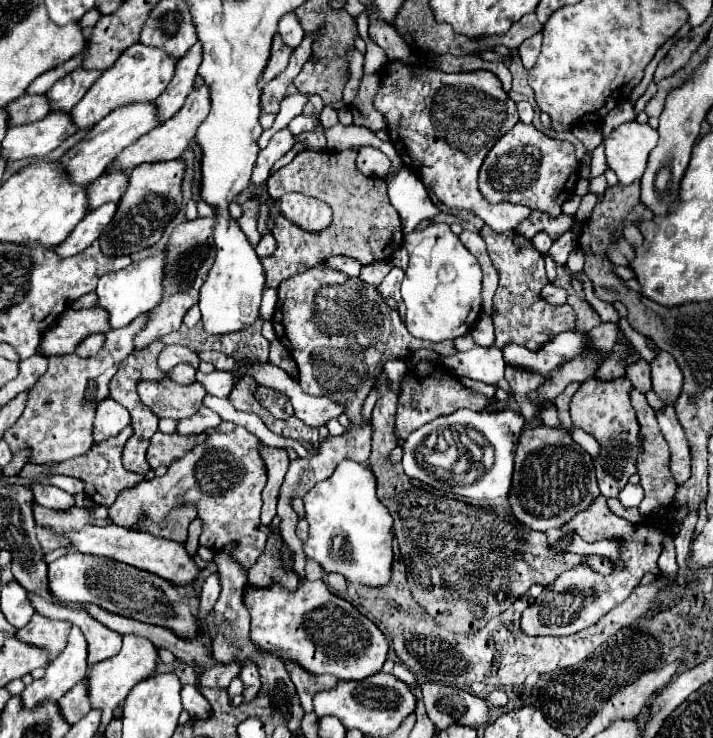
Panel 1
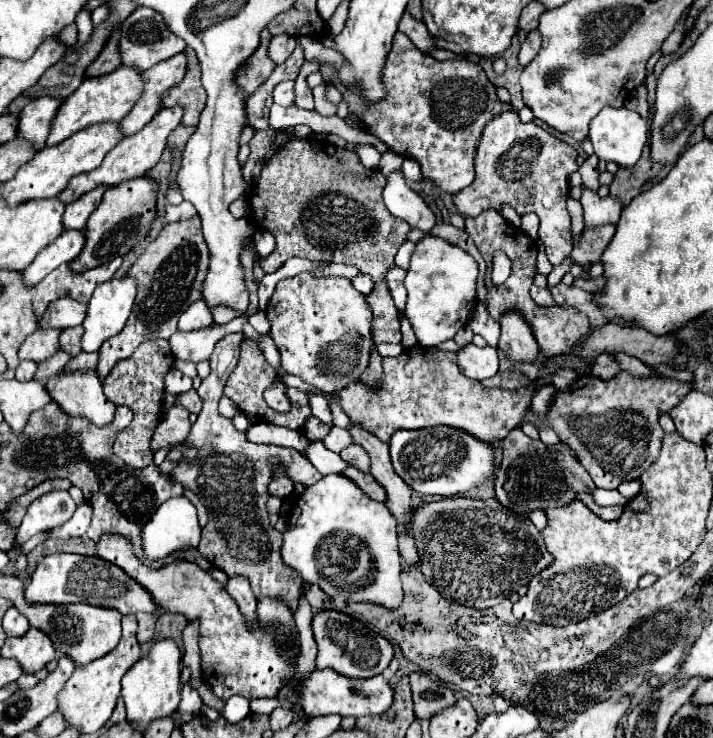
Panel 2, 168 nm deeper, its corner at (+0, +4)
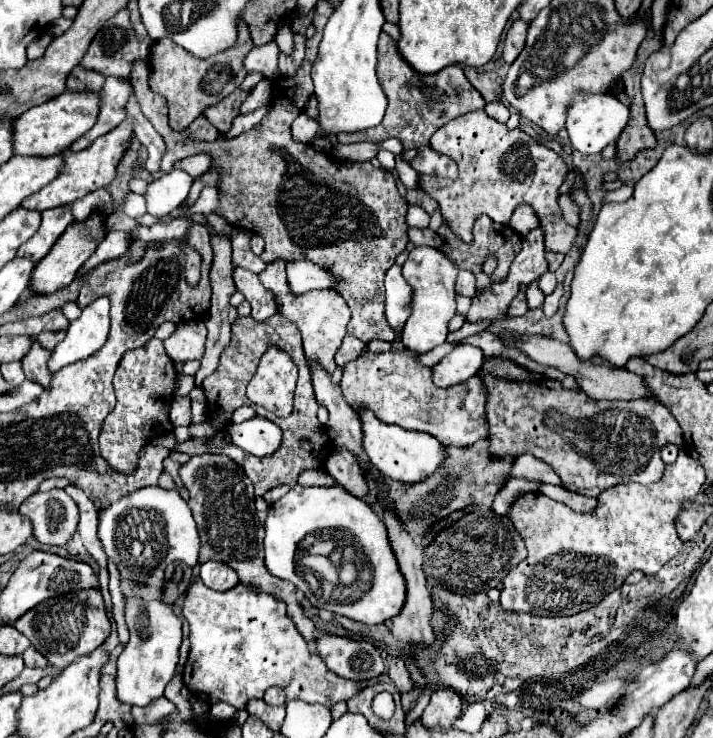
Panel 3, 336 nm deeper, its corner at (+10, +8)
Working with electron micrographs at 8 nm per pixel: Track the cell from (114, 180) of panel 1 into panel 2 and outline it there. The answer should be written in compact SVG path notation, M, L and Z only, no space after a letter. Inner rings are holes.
M101 185L99 189L93 189L91 193L83 193L79 201L73 201L67 205L65 215L63 215L63 225L65 229L83 229L87 225L87 217L97 209L103 193L107 191L107 185Z

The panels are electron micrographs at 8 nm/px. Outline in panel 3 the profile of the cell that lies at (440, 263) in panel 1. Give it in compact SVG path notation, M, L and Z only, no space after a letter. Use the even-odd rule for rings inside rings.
M415 247L409 253L409 259L403 265L403 277L409 285L413 285L413 313L403 327L403 345L415 353L427 353L433 347L441 345L447 339L447 323L455 315L455 279L457 279L457 265L449 261L441 251L435 247Z

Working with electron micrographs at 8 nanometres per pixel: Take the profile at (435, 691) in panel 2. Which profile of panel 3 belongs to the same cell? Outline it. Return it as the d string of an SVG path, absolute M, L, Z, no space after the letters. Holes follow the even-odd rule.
M387 655L385 663L387 663L387 675L391 677L391 681L395 683L395 687L397 687L399 693L407 693L407 691L413 691L415 689L413 681L411 681L407 669L405 669L405 663L399 657Z

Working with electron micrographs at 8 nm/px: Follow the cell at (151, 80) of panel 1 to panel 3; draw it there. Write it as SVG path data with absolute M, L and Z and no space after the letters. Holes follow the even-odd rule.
M65 91L55 99L45 101L45 105L37 105L25 111L13 123L13 155L27 157L51 157L69 149L73 141L77 141L83 133L93 127L99 109L97 93L73 93Z

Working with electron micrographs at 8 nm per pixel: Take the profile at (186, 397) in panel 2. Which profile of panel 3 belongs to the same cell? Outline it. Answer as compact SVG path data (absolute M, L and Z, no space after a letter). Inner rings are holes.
M175 397L171 403L169 419L175 427L191 425L191 399L189 397Z

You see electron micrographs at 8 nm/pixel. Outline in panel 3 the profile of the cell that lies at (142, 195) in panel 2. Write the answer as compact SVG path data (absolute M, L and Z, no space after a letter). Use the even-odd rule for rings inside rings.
M89 217L89 221L85 221L85 225L73 225L71 223L65 229L65 233L57 239L53 249L41 261L37 261L35 269L31 271L29 289L39 293L39 295L49 295L49 293L55 293L59 289L65 289L75 279L75 273L79 271L79 267L91 257L91 253L99 245L101 237L105 237L103 223L105 221L101 217Z

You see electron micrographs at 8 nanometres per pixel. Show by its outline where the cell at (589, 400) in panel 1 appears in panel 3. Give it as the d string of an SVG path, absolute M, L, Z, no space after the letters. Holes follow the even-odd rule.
M479 371L479 377L487 391L487 423L489 423L489 455L491 457L511 457L517 459L523 453L533 453L537 459L551 465L551 469L561 477L561 487L587 497L597 497L609 487L621 483L655 483L661 479L665 463L659 451L673 443L683 445L683 433L675 417L661 405L659 399L637 399L637 401L593 401L583 391L569 391L555 379L535 379L535 381L513 381L505 377L495 377L493 373Z

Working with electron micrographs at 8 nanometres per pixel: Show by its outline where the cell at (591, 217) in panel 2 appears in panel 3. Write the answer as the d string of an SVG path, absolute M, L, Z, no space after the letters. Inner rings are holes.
M623 185L605 195L605 201L627 201L633 195L633 185Z

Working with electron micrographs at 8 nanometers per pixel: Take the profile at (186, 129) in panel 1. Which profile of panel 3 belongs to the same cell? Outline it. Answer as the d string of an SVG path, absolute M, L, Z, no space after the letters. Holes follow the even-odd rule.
M123 121L121 125L117 125L117 127L115 127L113 131L109 131L107 135L101 135L99 139L95 139L95 143L93 143L89 149L79 151L79 153L65 151L61 173L59 173L51 183L47 183L41 191L37 191L37 193L33 193L31 197L27 197L27 199L21 203L21 207L41 213L41 211L45 211L45 209L69 205L69 201L75 201L77 197L83 197L85 193L91 193L93 189L107 187L109 181L115 177L117 163L121 161L123 151L127 149L131 135L133 135L133 133L131 133L129 121Z

